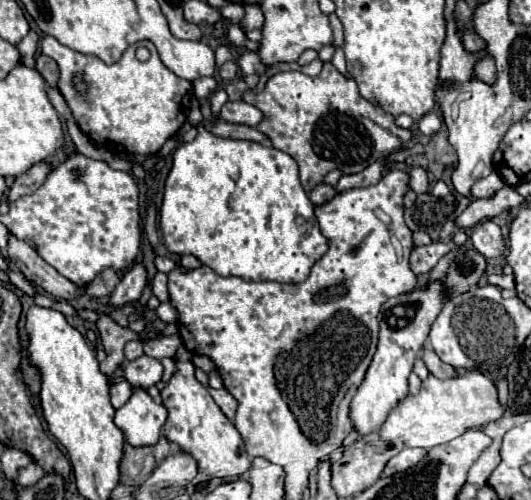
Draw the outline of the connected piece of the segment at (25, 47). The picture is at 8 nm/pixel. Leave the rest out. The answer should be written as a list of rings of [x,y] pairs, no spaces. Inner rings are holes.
[[[30,30],[27,36],[17,44],[17,50],[21,54],[21,62],[29,68],[35,68],[35,50],[37,50],[37,42],[39,42],[39,36]]]

